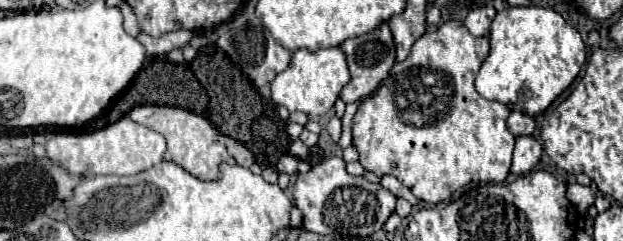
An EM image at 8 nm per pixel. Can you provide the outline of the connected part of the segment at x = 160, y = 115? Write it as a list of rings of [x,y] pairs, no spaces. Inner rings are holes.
[[[139,105],[135,107],[129,117],[157,133],[161,133],[167,141],[165,159],[181,165],[185,171],[195,175],[201,181],[215,181],[219,179],[219,163],[227,161],[227,149],[219,143],[217,129],[201,115],[167,105]]]

